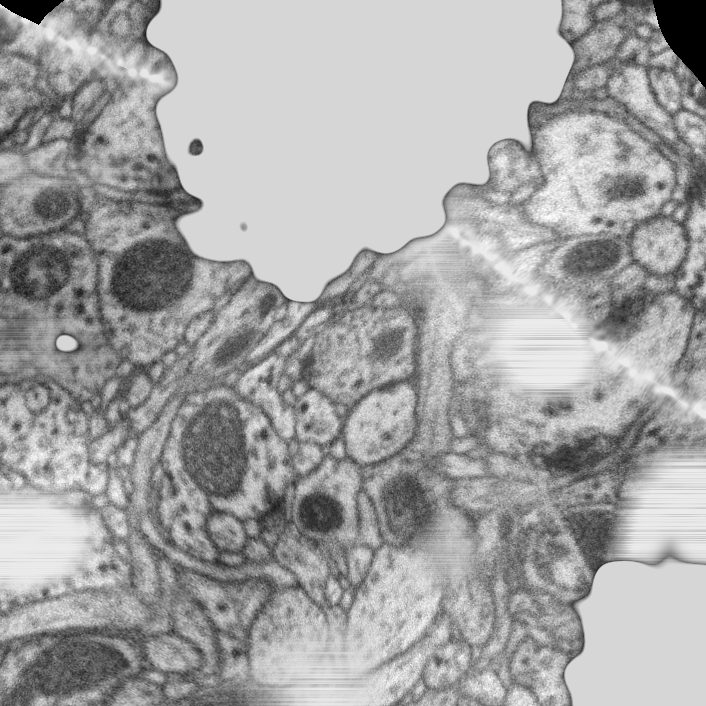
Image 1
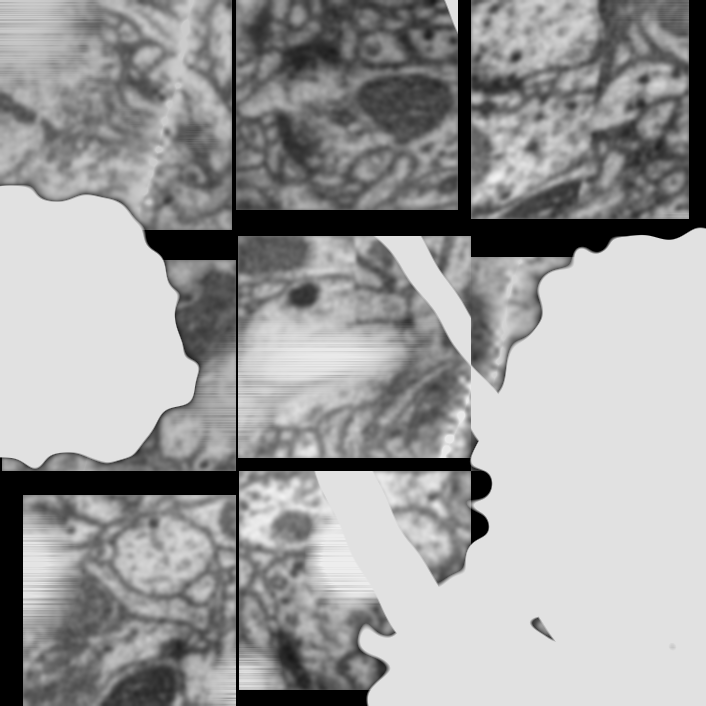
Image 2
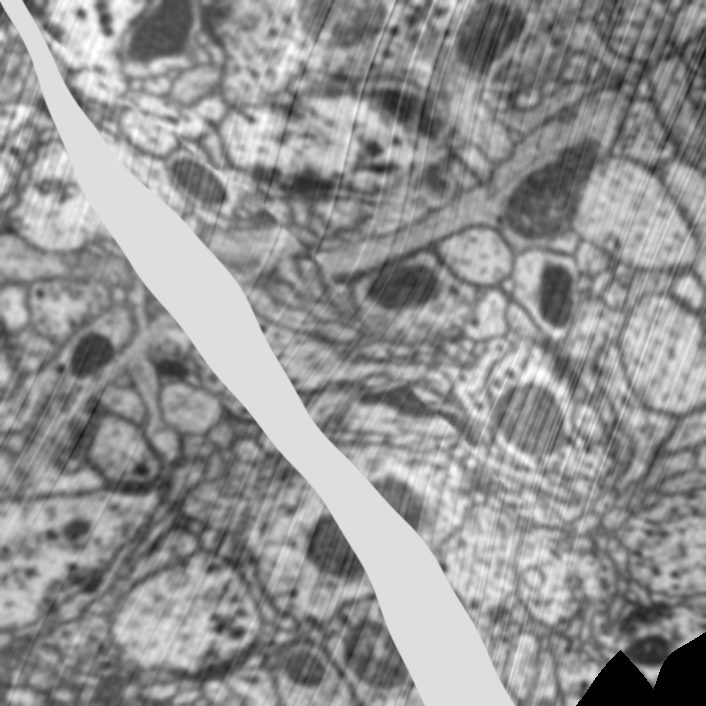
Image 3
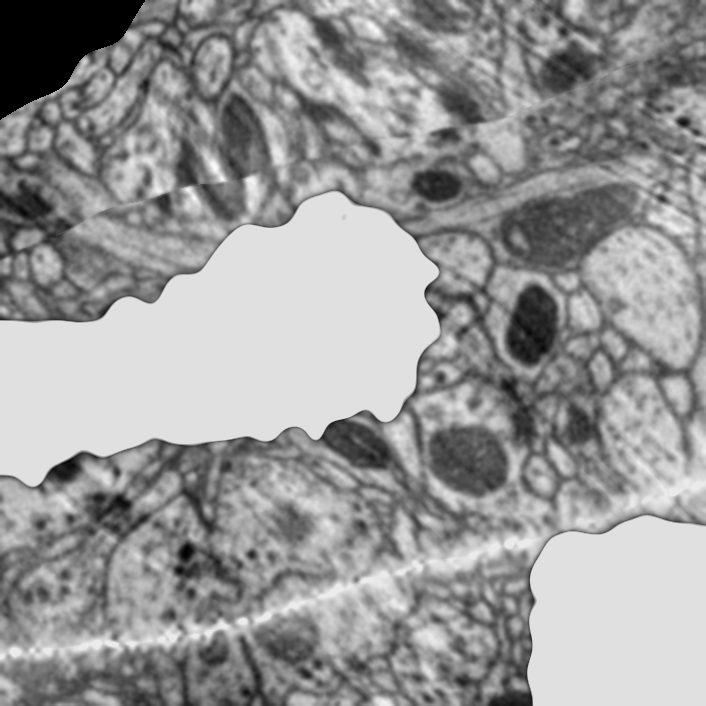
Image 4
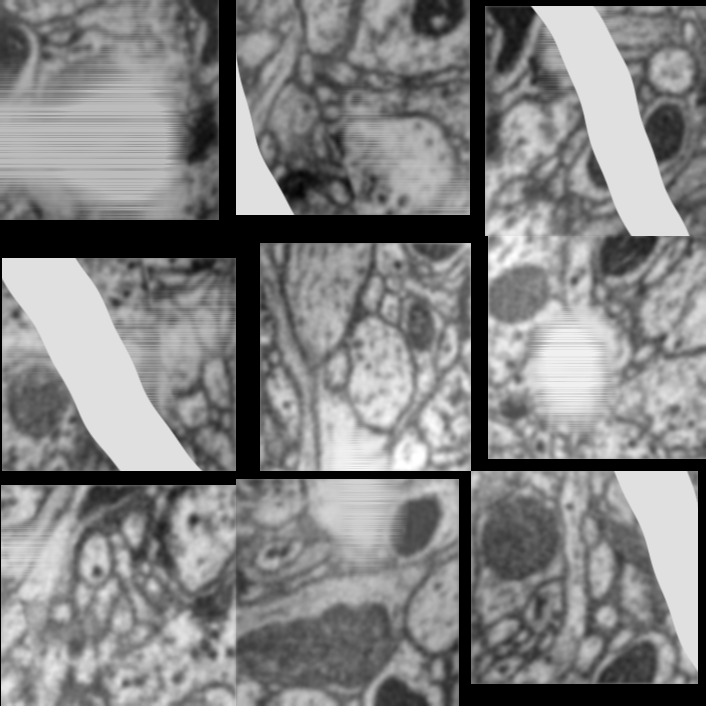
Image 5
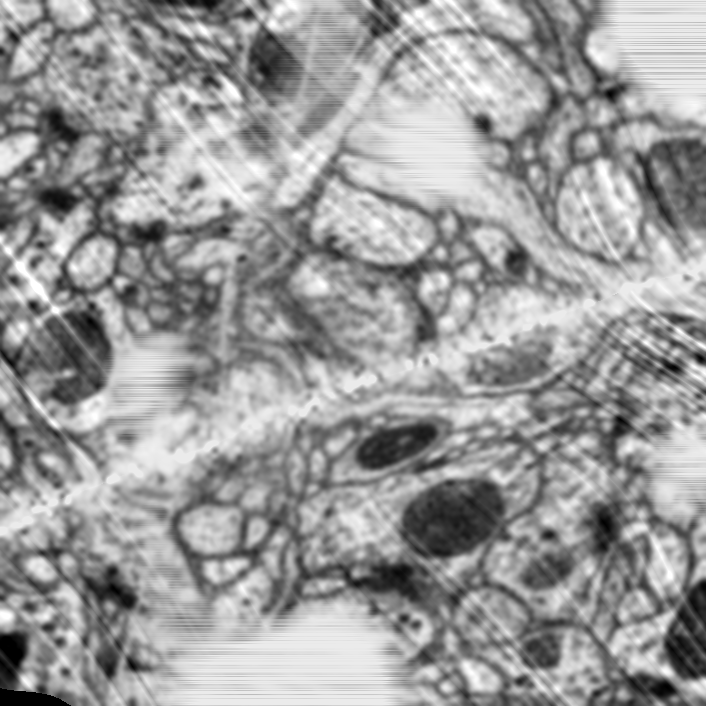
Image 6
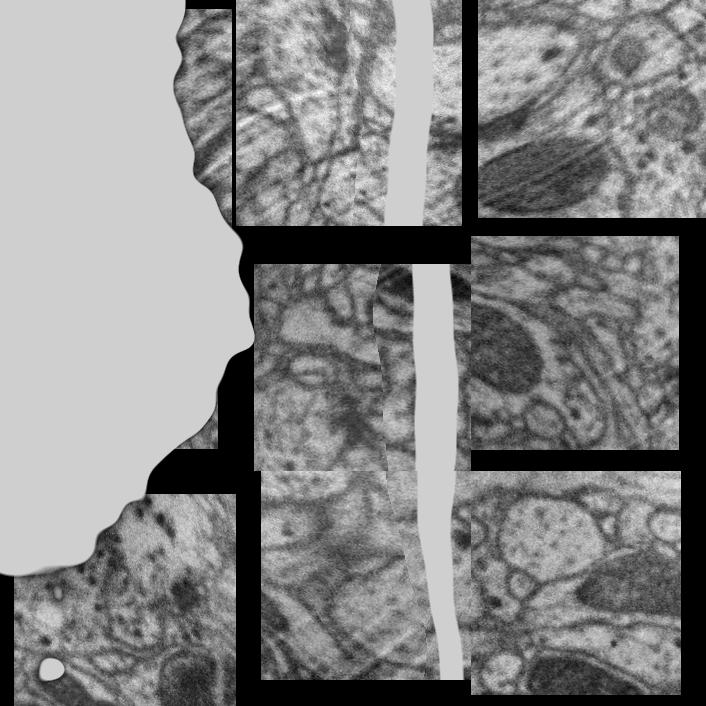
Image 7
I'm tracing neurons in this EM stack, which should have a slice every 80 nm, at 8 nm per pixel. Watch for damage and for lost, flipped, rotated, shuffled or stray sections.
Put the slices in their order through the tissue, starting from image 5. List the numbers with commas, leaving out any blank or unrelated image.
5, 4, 3, 1, 7, 6, 2

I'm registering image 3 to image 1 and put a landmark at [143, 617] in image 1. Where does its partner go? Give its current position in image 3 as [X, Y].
[698, 483]

